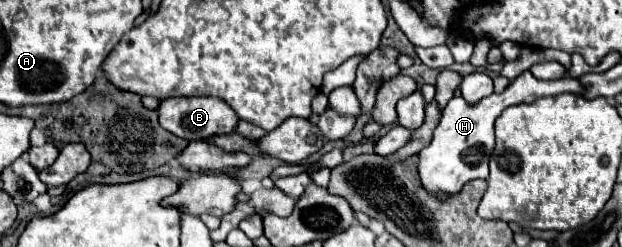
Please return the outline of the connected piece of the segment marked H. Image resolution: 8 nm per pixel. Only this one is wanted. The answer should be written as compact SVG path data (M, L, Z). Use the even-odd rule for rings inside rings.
M529 71L521 73L517 79L511 81L511 85L501 93L493 93L485 97L485 101L479 101L477 105L467 105L463 97L453 97L447 107L443 109L441 121L433 129L431 143L419 153L417 161L417 173L421 179L423 189L433 197L443 195L455 195L461 191L461 187L467 181L473 179L487 179L489 177L489 155L495 147L495 135L493 135L493 123L495 119L505 111L505 107L517 105L517 103L531 103L537 97L545 95L561 95L561 93L581 93L583 87L577 79L553 79L553 81L539 81Z

